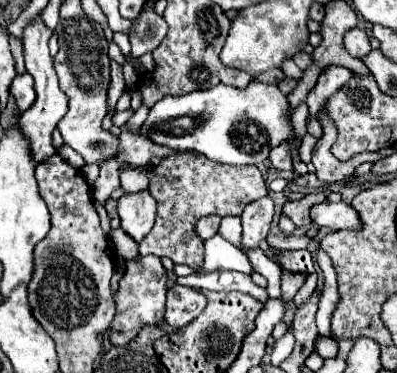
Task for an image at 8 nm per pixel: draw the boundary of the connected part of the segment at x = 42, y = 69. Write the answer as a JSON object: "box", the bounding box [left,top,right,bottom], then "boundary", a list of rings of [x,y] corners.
{"box":[18,17,68,165],"boundary":[[[36,17],[32,21],[32,25],[24,31],[24,39],[22,39],[26,71],[34,77],[34,83],[36,83],[36,101],[32,103],[30,109],[26,109],[26,113],[20,115],[18,127],[20,127],[22,135],[24,135],[24,139],[28,141],[30,157],[32,157],[32,161],[36,165],[46,161],[48,157],[52,157],[56,153],[56,147],[52,145],[52,131],[56,129],[60,117],[68,109],[68,97],[58,87],[58,75],[56,75],[56,71],[52,67],[52,57],[48,53],[48,39],[50,39],[50,35],[52,35],[52,31],[44,27],[40,17]]]}

